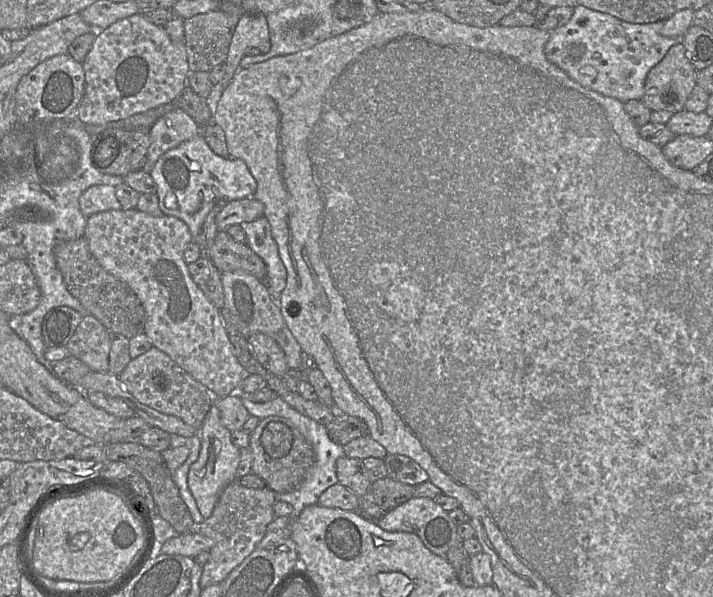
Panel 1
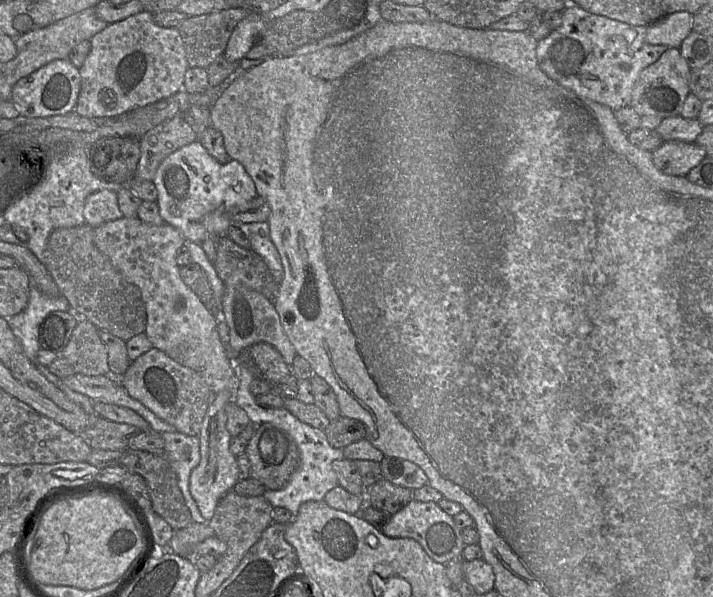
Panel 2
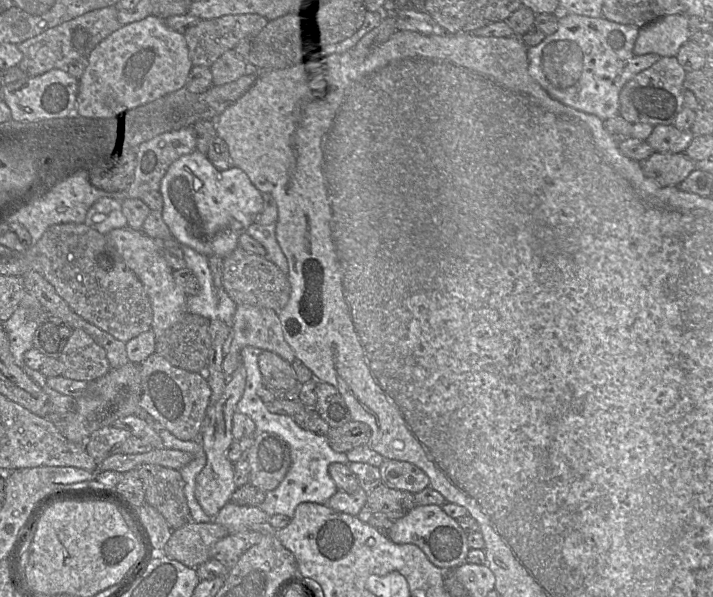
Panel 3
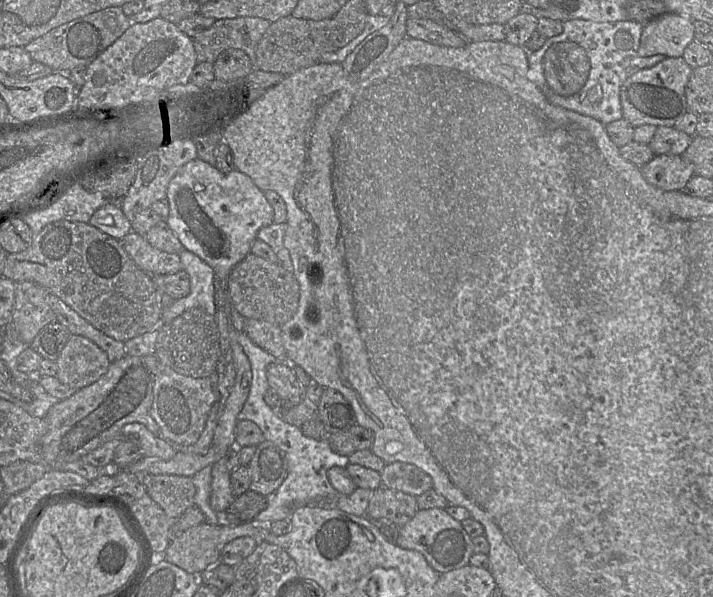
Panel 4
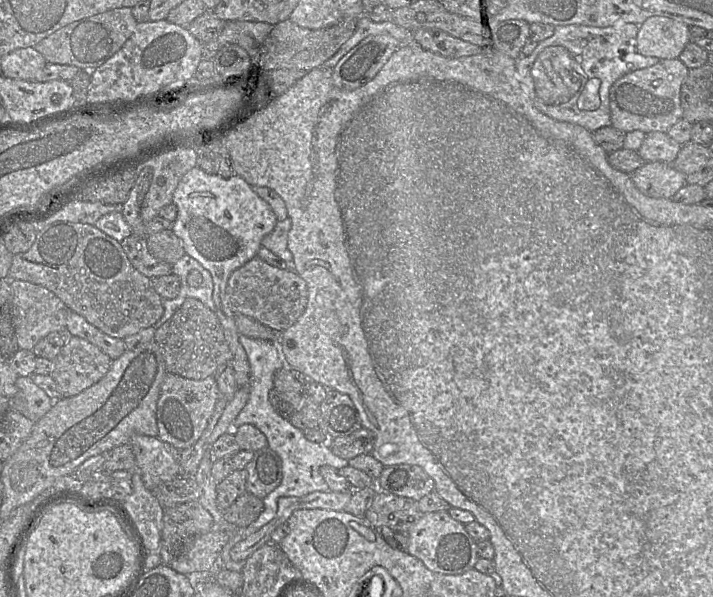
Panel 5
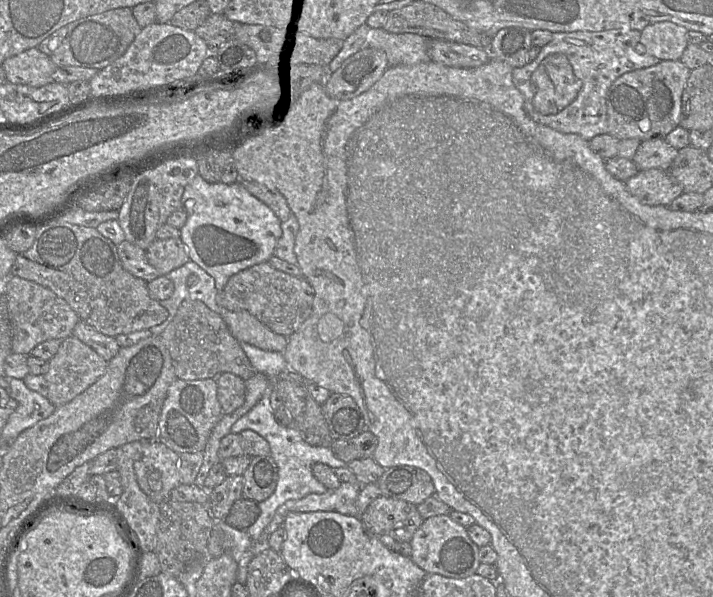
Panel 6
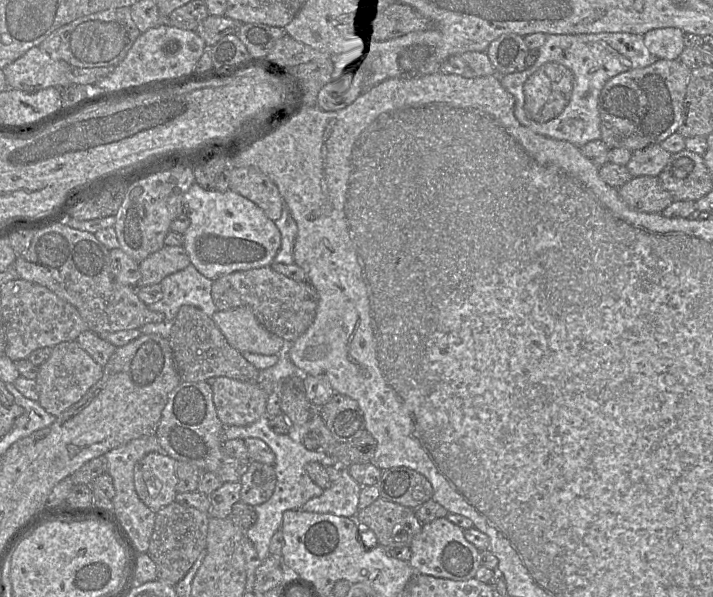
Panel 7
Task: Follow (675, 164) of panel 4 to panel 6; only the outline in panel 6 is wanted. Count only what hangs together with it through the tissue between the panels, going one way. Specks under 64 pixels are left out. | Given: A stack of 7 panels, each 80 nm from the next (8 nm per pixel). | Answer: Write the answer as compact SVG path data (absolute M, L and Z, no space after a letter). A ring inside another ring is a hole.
M652 168L639 171L625 181L628 191L644 204L669 206L683 192L668 171Z

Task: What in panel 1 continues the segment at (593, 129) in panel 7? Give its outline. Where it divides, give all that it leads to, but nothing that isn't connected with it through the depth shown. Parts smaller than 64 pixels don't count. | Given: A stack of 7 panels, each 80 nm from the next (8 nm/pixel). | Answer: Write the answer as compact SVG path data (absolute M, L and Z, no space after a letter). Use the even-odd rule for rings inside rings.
M575 4L570 20L555 28L544 52L547 59L570 78L602 95L625 103L641 100L646 76L667 51L681 39L660 34L663 21L645 24L629 23L610 14Z

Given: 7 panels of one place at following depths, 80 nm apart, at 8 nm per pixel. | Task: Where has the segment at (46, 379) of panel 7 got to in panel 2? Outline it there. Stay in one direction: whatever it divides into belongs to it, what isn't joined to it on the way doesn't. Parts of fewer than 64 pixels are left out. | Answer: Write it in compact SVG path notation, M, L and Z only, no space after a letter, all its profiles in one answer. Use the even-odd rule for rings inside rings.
M79 320L59 357L67 359L77 374L110 375L107 346L99 336L99 329L89 320Z

